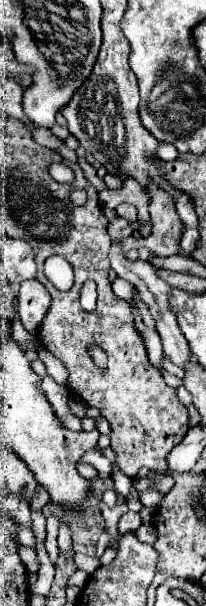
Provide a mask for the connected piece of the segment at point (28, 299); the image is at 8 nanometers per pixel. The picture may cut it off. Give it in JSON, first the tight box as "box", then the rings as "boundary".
{"box":[19,279,49,335],"boundary":[[[29,279],[21,283],[19,289],[19,317],[23,321],[23,327],[37,335],[37,329],[49,309],[49,293],[37,279]]]}

